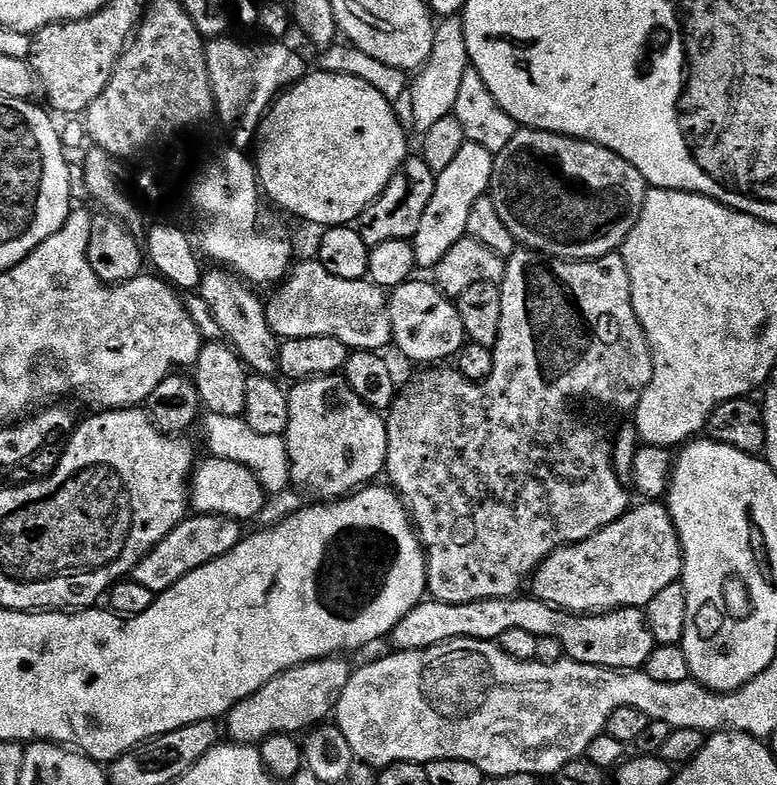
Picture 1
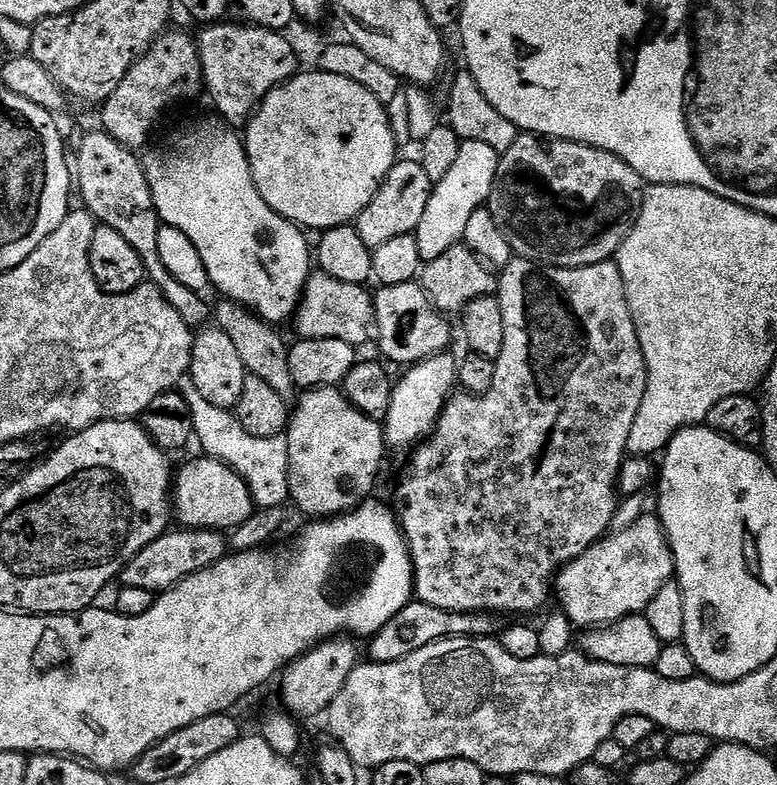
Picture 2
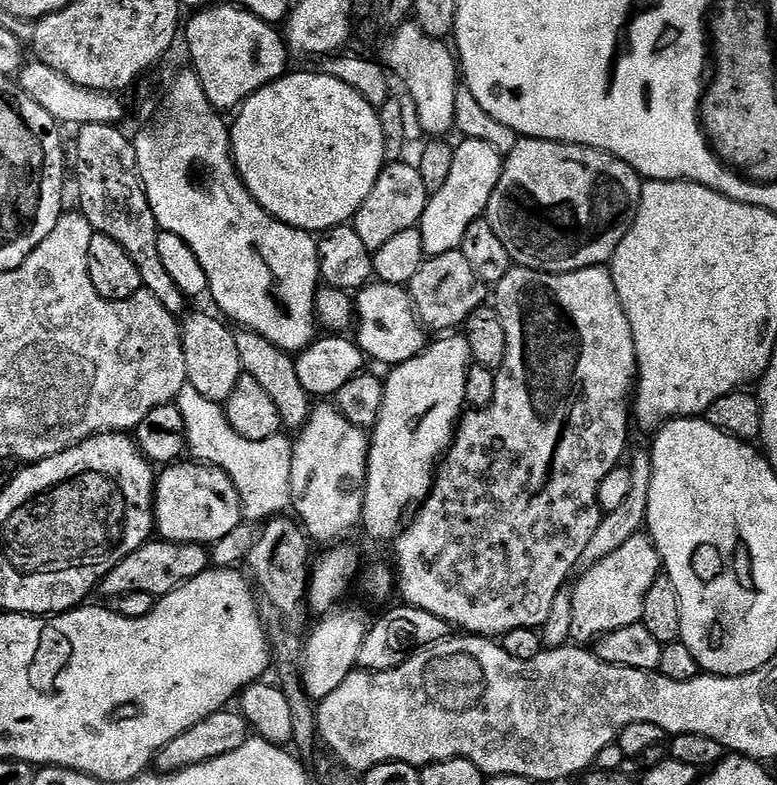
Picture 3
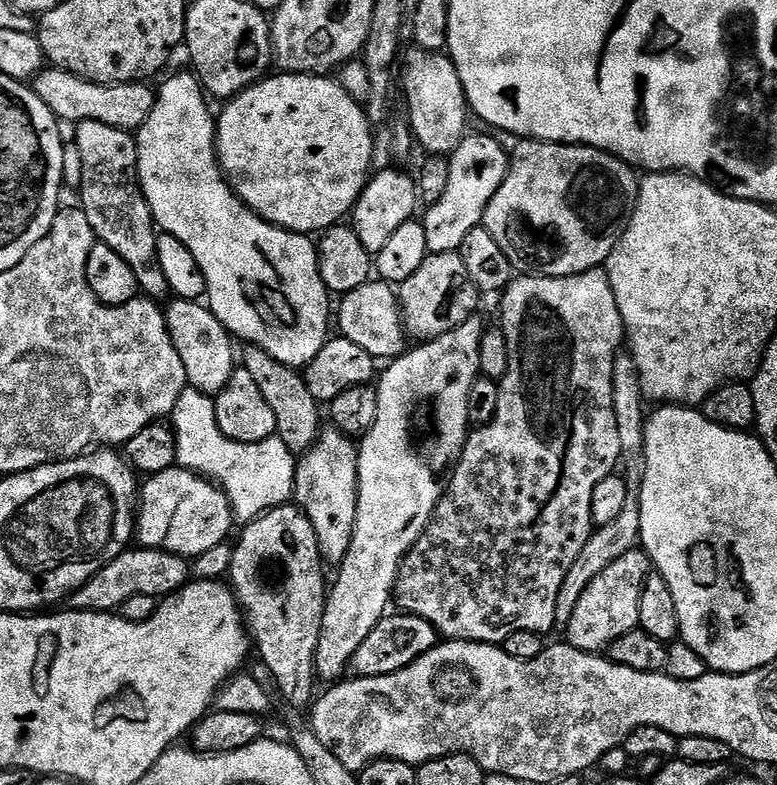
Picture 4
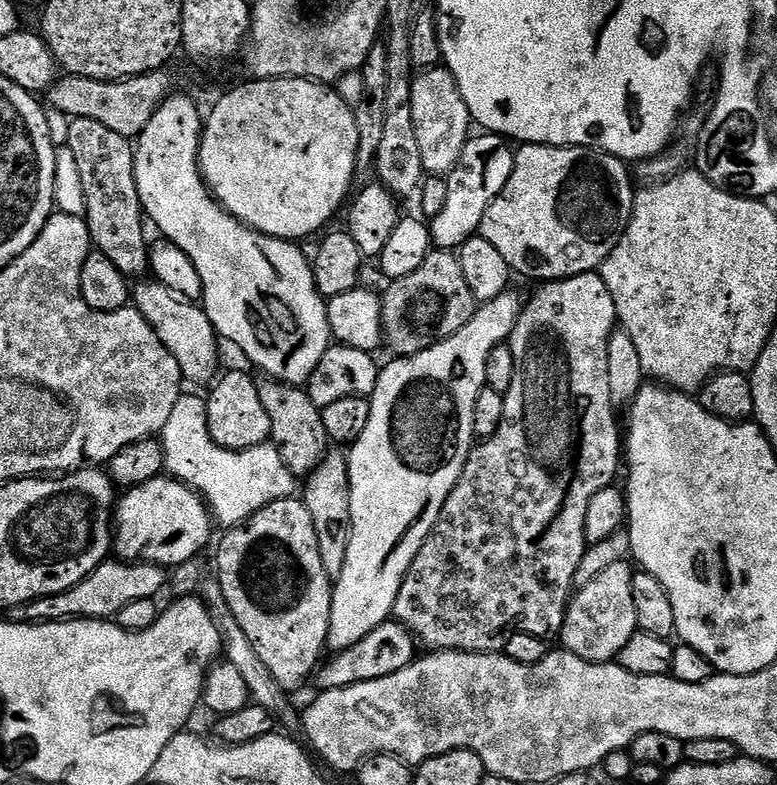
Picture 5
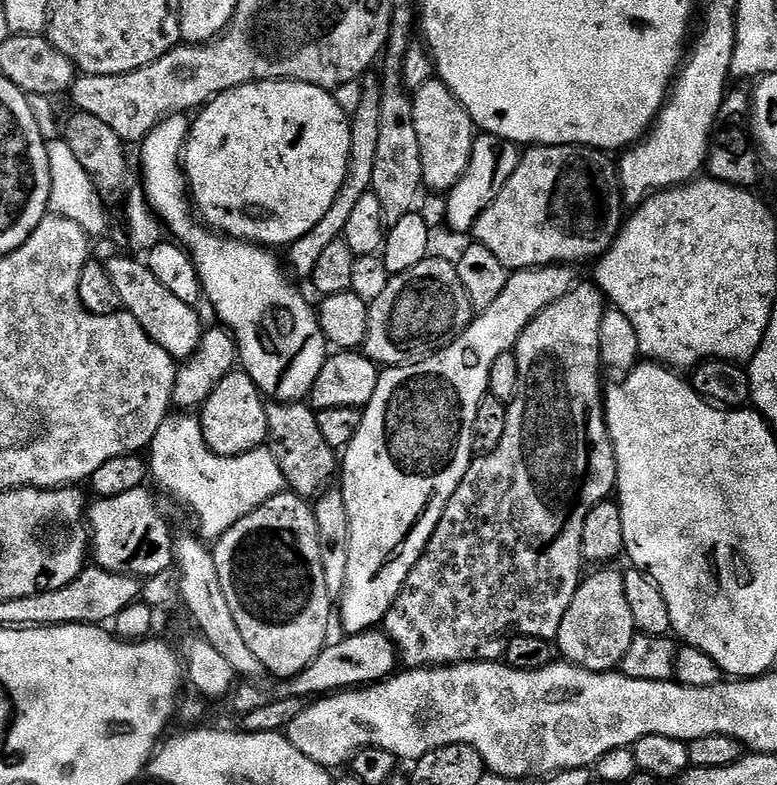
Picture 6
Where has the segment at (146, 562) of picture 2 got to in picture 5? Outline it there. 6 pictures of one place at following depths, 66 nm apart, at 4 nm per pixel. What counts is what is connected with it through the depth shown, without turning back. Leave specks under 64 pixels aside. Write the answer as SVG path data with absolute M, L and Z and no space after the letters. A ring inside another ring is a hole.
M109 558L70 590L11 609L10 619L13 624L42 624L53 620L112 620L120 613L122 606L130 606L130 602L156 600L169 580L169 573L156 564L128 563L119 558Z

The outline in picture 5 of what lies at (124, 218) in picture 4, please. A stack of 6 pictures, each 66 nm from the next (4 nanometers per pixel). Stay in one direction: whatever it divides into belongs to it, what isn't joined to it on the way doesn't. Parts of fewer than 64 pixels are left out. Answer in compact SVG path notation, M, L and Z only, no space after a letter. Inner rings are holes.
M74 118L69 124L68 147L78 162L82 178L85 220L92 244L106 254L124 276L135 278L147 273L149 240L146 240L146 217L138 198L134 178L135 149L129 137L120 135L93 119Z

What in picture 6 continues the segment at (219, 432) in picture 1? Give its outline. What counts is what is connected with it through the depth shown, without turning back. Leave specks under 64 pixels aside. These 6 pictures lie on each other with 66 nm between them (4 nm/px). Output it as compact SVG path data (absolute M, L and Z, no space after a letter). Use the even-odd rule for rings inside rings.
M169 414L166 419L162 422L162 426L158 426L158 434L154 434L154 438L152 439L152 443L150 445L150 453L152 452L152 460L150 456L150 476L154 481L157 480L158 483L161 484L162 487L165 488L166 491L169 492L170 495L173 496L174 499L177 500L180 504L185 504L186 507L189 508L190 511L196 515L196 520L200 523L200 532L199 535L203 537L205 541L215 542L220 539L220 536L226 534L228 530L236 522L242 520L242 518L246 518L248 514L250 514L254 510L258 510L260 506L264 502L266 502L270 498L274 498L275 495L278 495L280 492L285 491L286 485L284 482L284 475L282 474L282 470L278 466L278 462L274 458L274 454L267 448L255 448L253 452L247 452L246 454L242 454L241 456L219 456L218 454L214 454L214 450L210 450L210 446L206 446L206 438L202 434L202 426L200 425L199 415L196 414Z

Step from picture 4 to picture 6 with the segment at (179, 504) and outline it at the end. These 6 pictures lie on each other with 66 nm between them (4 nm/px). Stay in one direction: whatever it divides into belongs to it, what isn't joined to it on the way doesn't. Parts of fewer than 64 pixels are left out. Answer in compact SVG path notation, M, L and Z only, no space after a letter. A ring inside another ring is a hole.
M147 487L130 490L129 493L115 495L114 498L101 497L91 503L88 510L90 546L97 567L107 572L122 573L137 578L154 578L160 573L168 572L174 564L176 538L172 536L169 522L160 515L160 508L153 494Z

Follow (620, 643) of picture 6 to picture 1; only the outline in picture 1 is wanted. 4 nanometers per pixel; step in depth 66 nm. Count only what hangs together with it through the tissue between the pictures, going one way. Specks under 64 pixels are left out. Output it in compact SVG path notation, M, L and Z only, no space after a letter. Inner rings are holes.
M640 502L610 526L590 538L559 548L536 568L530 581L535 599L571 612L573 616L597 616L619 608L643 609L666 586L684 575L684 551L667 507L660 502Z

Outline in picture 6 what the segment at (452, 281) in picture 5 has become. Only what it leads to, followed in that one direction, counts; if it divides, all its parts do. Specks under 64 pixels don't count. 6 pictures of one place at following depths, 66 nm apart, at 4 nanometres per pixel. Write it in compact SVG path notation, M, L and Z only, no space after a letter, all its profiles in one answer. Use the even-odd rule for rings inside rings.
M429 256L427 260L418 262L418 266L410 266L410 270L389 275L387 279L388 285L376 297L371 297L368 329L362 345L363 355L369 356L377 366L395 368L431 356L434 352L441 352L454 343L474 319L470 294L466 294L466 286L462 286L462 278L458 278L456 265L442 258Z

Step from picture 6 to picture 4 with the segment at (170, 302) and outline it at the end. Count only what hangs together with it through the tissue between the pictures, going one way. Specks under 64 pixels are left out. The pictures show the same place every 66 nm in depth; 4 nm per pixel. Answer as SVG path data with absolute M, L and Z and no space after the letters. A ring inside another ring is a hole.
M179 298L167 305L164 317L170 330L170 338L174 342L174 350L178 350L178 358L182 358L182 366L186 366L186 378L189 385L215 398L230 382L230 374L238 367L238 348L232 333L227 332L218 322L207 303L200 300L182 300Z

